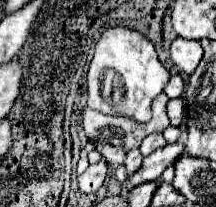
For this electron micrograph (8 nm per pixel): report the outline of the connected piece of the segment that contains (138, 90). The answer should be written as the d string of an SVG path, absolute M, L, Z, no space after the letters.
M113 27L103 33L95 47L87 73L87 107L105 115L125 115L139 123L151 119L151 103L169 81L169 71L157 57L155 45L139 31Z

